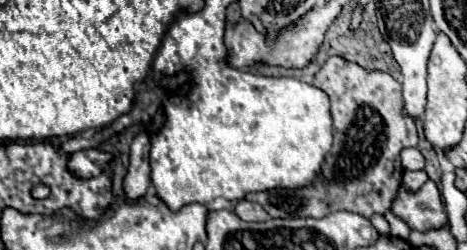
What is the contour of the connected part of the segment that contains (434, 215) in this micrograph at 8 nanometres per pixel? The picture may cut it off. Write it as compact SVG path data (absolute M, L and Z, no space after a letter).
M431 179L417 193L399 193L393 207L393 213L417 231L427 231L447 223L441 193Z

